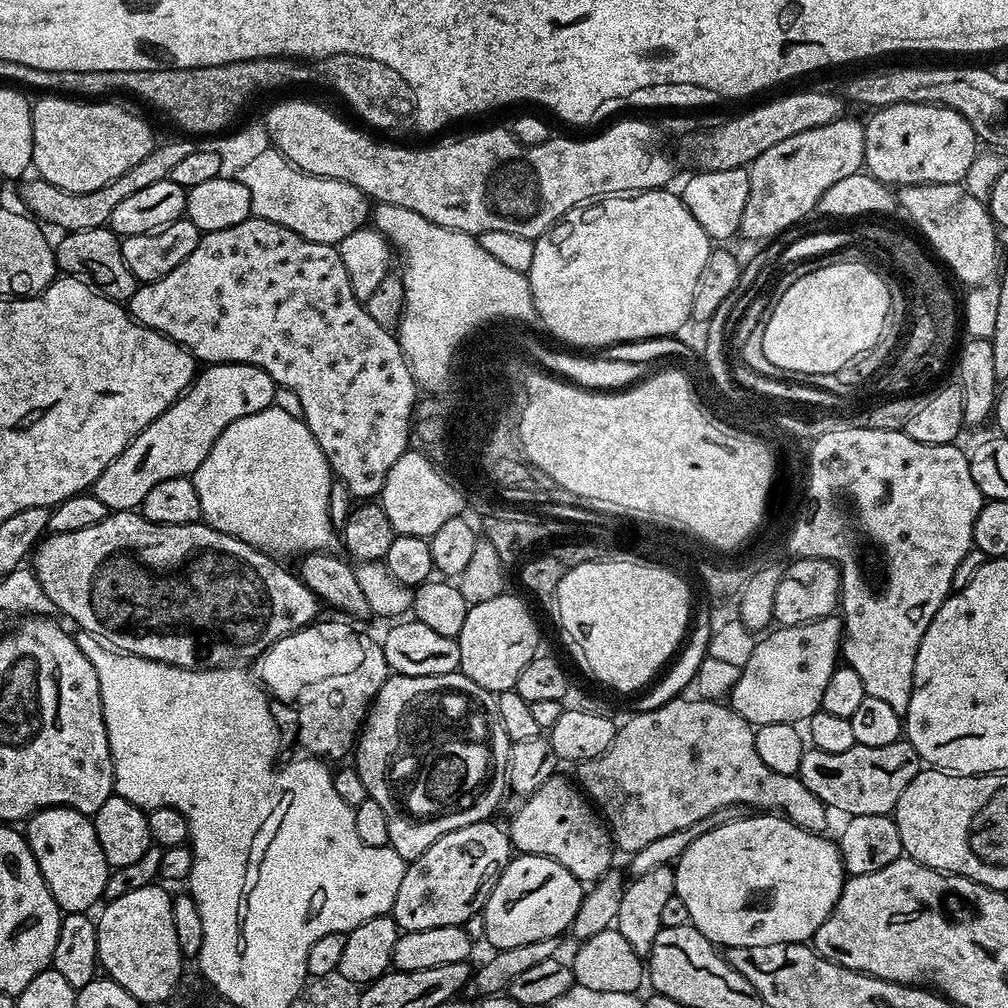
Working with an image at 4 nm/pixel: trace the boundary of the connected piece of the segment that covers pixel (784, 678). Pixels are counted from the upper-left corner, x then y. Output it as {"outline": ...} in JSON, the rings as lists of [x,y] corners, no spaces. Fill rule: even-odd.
{"outline":[[[835,615],[775,631],[769,631],[765,640],[755,641],[753,653],[730,693],[730,707],[753,726],[799,725],[821,711],[823,690],[842,656],[842,624]]]}

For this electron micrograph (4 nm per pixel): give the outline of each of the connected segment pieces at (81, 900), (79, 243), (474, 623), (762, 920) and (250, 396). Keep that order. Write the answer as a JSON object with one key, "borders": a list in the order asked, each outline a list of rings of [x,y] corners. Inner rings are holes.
{"borders":[[[[43,808],[41,812],[36,812],[33,816],[28,817],[26,835],[30,850],[38,862],[38,870],[42,870],[42,878],[46,882],[54,902],[60,907],[61,913],[87,913],[92,910],[88,908],[94,907],[93,909],[95,909],[101,903],[110,869],[106,862],[106,854],[102,854],[102,846],[98,846],[98,834],[92,825],[91,815],[73,808]]],[[[105,226],[94,230],[78,230],[63,233],[55,241],[57,269],[65,276],[73,276],[82,282],[91,284],[96,291],[117,302],[127,302],[136,293],[138,281],[120,249],[121,237]]],[[[501,594],[486,602],[469,607],[466,622],[458,637],[460,642],[460,666],[466,678],[478,682],[487,692],[499,694],[511,692],[518,682],[518,674],[538,654],[540,632],[532,612],[516,596]]],[[[748,814],[739,820],[732,820],[726,825],[710,830],[700,838],[695,838],[685,852],[675,861],[676,873],[675,896],[682,898],[686,906],[686,914],[690,923],[705,936],[710,943],[727,950],[734,946],[774,946],[775,944],[803,944],[811,941],[816,935],[818,926],[826,922],[826,918],[834,910],[838,898],[842,894],[842,886],[846,883],[844,859],[840,856],[840,846],[835,839],[827,840],[827,835],[819,832],[802,830],[794,821],[779,814]]],[[[209,364],[192,381],[187,393],[175,400],[161,416],[154,418],[146,430],[133,440],[102,470],[90,489],[112,512],[130,512],[139,509],[142,498],[150,489],[166,478],[191,477],[206,462],[210,446],[238,418],[258,414],[258,410],[273,407],[278,385],[258,366],[249,364]]]]}

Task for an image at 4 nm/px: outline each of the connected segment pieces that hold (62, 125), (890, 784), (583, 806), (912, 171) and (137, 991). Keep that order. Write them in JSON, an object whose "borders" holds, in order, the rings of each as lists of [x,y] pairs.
{"borders":[[[[44,94],[32,105],[34,122],[34,158],[32,168],[39,179],[50,182],[67,192],[93,192],[106,182],[114,182],[130,170],[137,162],[142,162],[154,147],[152,128],[140,116],[127,112],[120,104],[106,102],[85,102],[80,98],[69,98],[64,94]]],[[[907,739],[895,740],[890,746],[862,746],[856,743],[842,754],[829,754],[827,750],[809,747],[802,754],[800,781],[833,813],[844,812],[845,817],[862,814],[887,816],[895,813],[902,790],[922,770],[922,761]]],[[[563,775],[552,776],[530,797],[523,801],[524,804],[516,812],[516,817],[512,820],[510,835],[513,849],[517,853],[525,856],[545,856],[570,870],[574,878],[581,882],[595,882],[601,880],[603,876],[613,867],[612,833],[608,831],[605,821],[598,815],[597,809],[586,799],[583,791],[571,779],[563,780]]],[[[891,104],[877,108],[864,124],[864,163],[867,171],[889,186],[958,184],[978,155],[970,122],[940,104]]],[[[153,882],[142,886],[142,890],[130,890],[130,894],[122,894],[122,898],[107,901],[99,909],[100,916],[96,920],[99,967],[108,971],[105,972],[107,979],[118,982],[122,990],[130,990],[144,1006],[167,1001],[181,983],[182,957],[178,934],[174,934],[172,896],[167,887],[159,886],[164,887]]]]}

